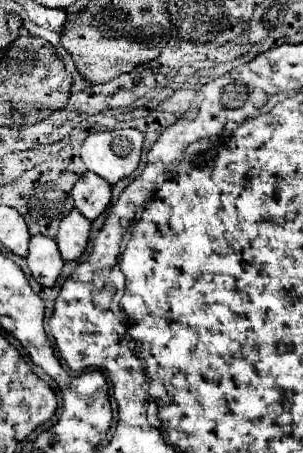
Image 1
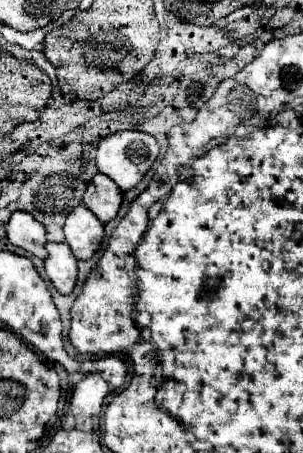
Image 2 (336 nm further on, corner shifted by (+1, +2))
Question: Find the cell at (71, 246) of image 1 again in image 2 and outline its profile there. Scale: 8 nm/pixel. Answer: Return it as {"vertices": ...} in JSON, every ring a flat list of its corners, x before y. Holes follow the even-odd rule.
{"vertices":[[80,204,68,214,64,234,74,256,78,260,88,260,98,252,104,240,104,224,84,204]]}

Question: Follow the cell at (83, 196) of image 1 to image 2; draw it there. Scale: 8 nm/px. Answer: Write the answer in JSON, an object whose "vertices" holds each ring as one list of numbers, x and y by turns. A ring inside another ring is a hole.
{"vertices":[[96,174,88,184,84,194,84,204,96,214,100,222,110,222,116,218,122,204,122,190,104,174]]}

